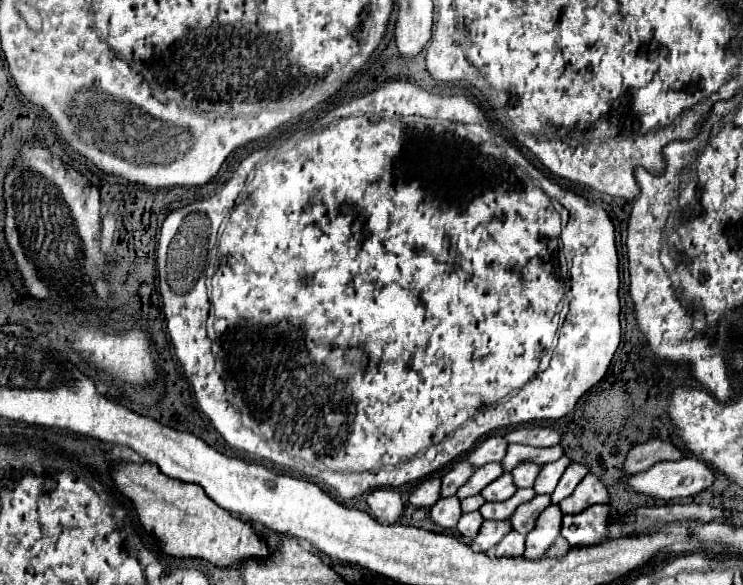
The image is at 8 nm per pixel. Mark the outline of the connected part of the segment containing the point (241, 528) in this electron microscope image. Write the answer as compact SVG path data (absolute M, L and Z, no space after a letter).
M118 464L114 466L112 478L118 490L134 502L142 526L158 536L166 554L178 558L204 558L220 568L232 564L238 566L240 560L248 556L268 556L266 542L250 522L232 518L230 512L210 500L200 486L168 476L156 476L156 472L160 470L152 464Z

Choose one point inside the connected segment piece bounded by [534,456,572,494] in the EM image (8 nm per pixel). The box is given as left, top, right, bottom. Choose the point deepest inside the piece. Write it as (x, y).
(550, 474)

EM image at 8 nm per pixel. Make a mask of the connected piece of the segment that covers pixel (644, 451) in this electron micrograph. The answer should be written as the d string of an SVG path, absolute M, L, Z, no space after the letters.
M648 440L644 444L636 444L624 462L624 470L626 474L638 474L642 470L652 468L658 462L666 462L666 460L682 460L686 458L686 454L674 446L672 442L662 442L662 440Z

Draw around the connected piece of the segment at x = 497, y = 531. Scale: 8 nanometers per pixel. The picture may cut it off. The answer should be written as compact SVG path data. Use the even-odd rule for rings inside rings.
M486 520L478 532L478 536L474 538L474 548L478 548L480 552L488 552L492 550L508 532L512 530L510 522L502 520L502 522L492 522L492 520Z

